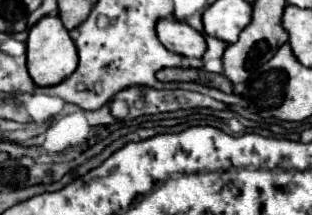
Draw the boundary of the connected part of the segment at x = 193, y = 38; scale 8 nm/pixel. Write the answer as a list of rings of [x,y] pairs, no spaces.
[[[163,18],[155,26],[157,38],[161,44],[181,56],[191,56],[191,58],[201,58],[207,44],[205,36],[191,28],[187,22],[181,22],[177,18]]]

